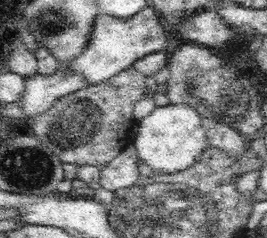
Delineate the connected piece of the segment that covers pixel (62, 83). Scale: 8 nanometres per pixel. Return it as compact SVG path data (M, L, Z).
M58 71L44 76L36 72L25 78L24 92L16 103L26 111L24 114L28 115L29 121L50 109L55 100L88 85L81 74Z

